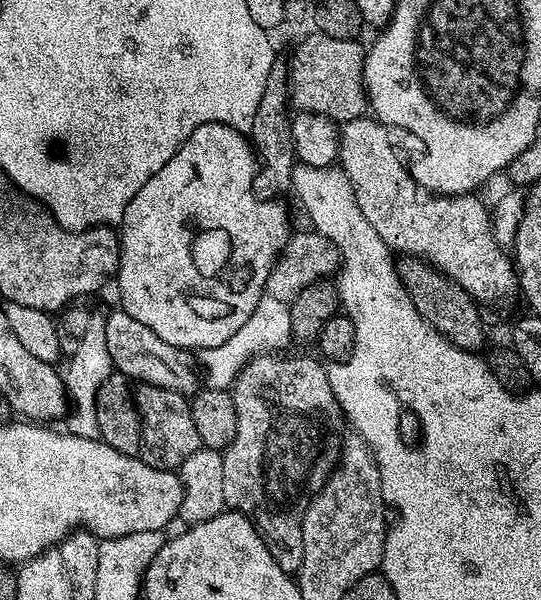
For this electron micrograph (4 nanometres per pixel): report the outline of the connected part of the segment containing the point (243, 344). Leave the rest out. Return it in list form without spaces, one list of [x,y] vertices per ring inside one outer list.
[[[263,294],[256,310],[252,310],[248,322],[244,322],[244,326],[240,326],[240,330],[236,330],[236,334],[232,334],[232,338],[224,342],[224,346],[204,348],[199,351],[198,362],[201,369],[203,366],[206,372],[205,376],[203,370],[205,385],[214,389],[233,389],[235,378],[240,374],[240,370],[244,370],[249,360],[254,360],[257,356],[281,353],[289,349],[286,348],[289,344],[292,344],[289,304],[276,302],[276,298]]]

